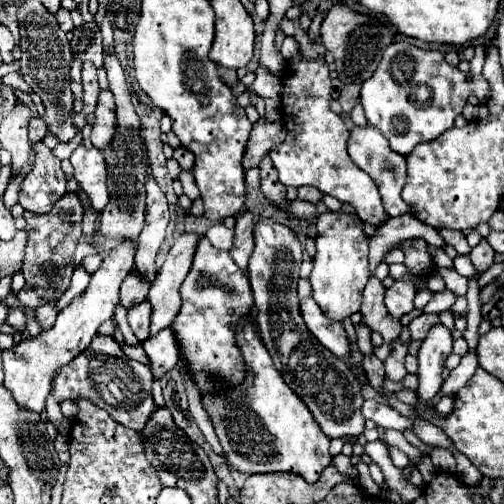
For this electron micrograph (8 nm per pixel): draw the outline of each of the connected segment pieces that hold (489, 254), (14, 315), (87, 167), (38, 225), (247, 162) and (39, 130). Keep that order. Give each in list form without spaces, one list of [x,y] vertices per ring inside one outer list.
[[[483,237],[481,243],[479,243],[477,247],[473,247],[471,253],[469,253],[469,257],[471,257],[473,265],[475,265],[475,271],[479,271],[479,273],[487,271],[487,269],[493,265],[493,255],[495,255],[495,251],[491,249],[491,245],[487,243],[485,237]]]
[[[13,307],[13,309],[9,309],[7,323],[9,323],[13,329],[17,329],[17,331],[23,331],[23,329],[25,329],[25,323],[27,323],[27,317],[25,317],[25,313],[23,313],[21,309]]]
[[[77,147],[71,155],[71,163],[75,169],[75,179],[79,181],[81,189],[87,193],[91,205],[101,211],[107,201],[109,201],[109,193],[107,193],[107,167],[105,167],[105,159],[103,153],[87,147]]]
[[[65,193],[49,213],[25,213],[27,219],[27,233],[29,241],[25,247],[25,261],[23,261],[23,275],[25,287],[17,293],[17,301],[25,309],[37,309],[47,303],[57,303],[57,299],[67,291],[73,275],[73,257],[75,247],[81,237],[81,221],[83,221],[83,207],[81,199],[75,193]]]
[[[259,123],[253,125],[251,131],[251,139],[247,143],[245,149],[245,157],[243,157],[243,167],[245,171],[251,167],[257,167],[263,157],[277,145],[281,145],[285,141],[285,125],[281,123]]]
[[[33,117],[31,119],[31,125],[29,125],[29,139],[31,139],[31,145],[39,139],[43,139],[47,133],[47,127],[45,127],[45,121],[41,117]]]

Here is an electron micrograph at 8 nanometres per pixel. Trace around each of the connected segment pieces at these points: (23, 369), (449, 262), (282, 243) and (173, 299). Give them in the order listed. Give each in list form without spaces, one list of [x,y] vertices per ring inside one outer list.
[[[123,241],[119,243],[109,257],[103,259],[101,267],[93,273],[89,287],[73,297],[73,301],[57,313],[57,319],[51,329],[43,329],[37,337],[27,337],[15,343],[11,349],[3,351],[3,367],[5,367],[5,389],[13,395],[21,409],[41,413],[45,409],[45,399],[51,393],[51,381],[59,369],[71,363],[85,347],[89,347],[95,337],[99,325],[113,317],[115,307],[119,305],[119,287],[127,273],[133,269],[135,243]]]
[[[427,244],[428,250],[431,253],[434,262],[438,267],[444,267],[447,269],[454,268],[453,259],[451,259],[442,248],[436,248]]]
[[[261,221],[253,229],[253,239],[255,249],[249,257],[247,277],[255,297],[257,327],[277,369],[283,373],[285,383],[293,387],[293,391],[297,391],[297,395],[305,401],[321,431],[329,435],[329,439],[361,435],[363,397],[359,395],[359,379],[353,375],[349,365],[339,361],[329,349],[317,343],[299,313],[297,281],[303,261],[303,247],[297,231],[293,231],[289,225]]]
[[[183,233],[171,247],[161,271],[157,273],[157,279],[149,289],[147,299],[153,305],[151,335],[157,335],[161,329],[169,327],[181,309],[179,287],[191,269],[197,241],[199,235]]]

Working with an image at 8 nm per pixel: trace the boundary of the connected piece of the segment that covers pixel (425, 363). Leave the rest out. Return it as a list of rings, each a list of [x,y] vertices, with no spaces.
[[[437,323],[429,333],[427,339],[423,341],[419,349],[419,389],[417,395],[425,403],[431,403],[431,399],[437,395],[443,377],[441,371],[445,367],[445,359],[453,349],[453,339],[449,329],[443,323]]]

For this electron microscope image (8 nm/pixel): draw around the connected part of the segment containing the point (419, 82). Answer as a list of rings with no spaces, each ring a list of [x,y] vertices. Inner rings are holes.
[[[407,41],[391,43],[383,51],[377,71],[361,87],[361,105],[367,121],[381,129],[393,151],[409,155],[417,143],[431,141],[451,129],[471,93],[477,93],[483,103],[489,99],[489,83],[482,75],[483,55],[485,47],[477,45],[475,57],[470,61],[469,77],[449,65],[441,51],[425,51]]]

